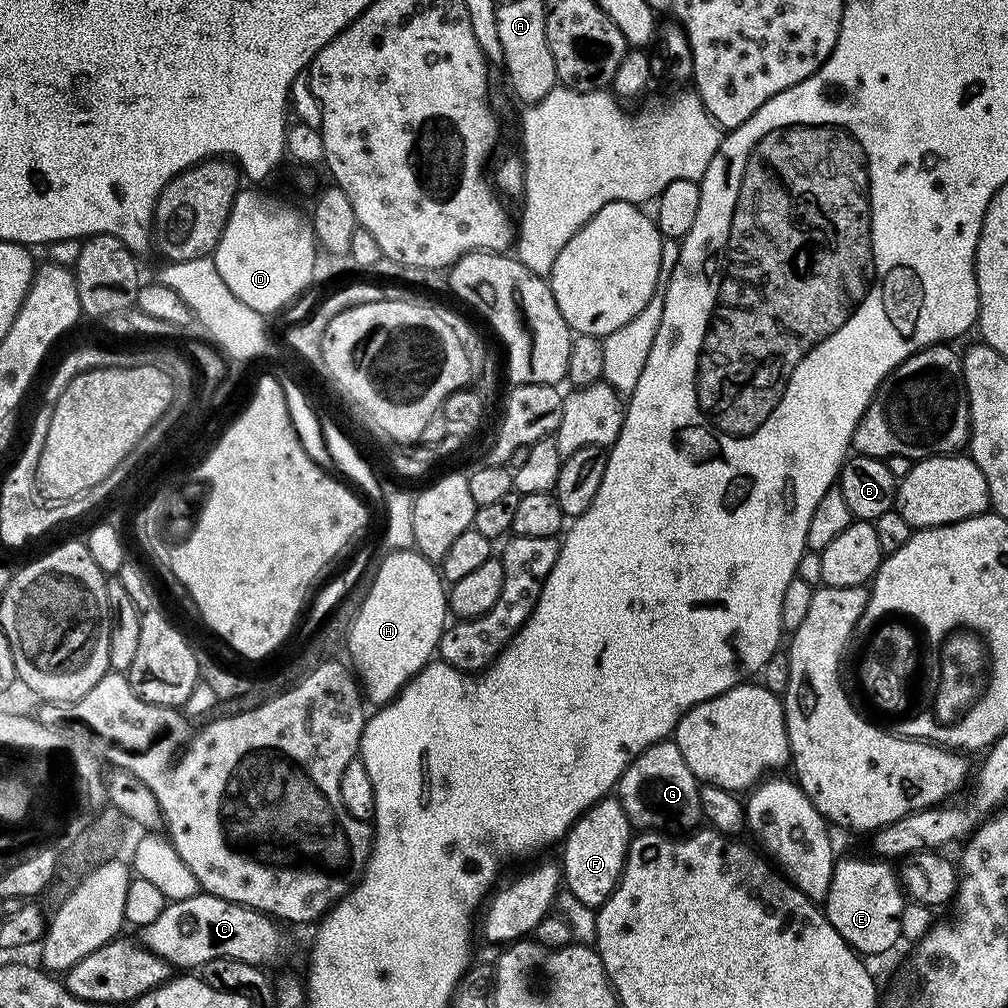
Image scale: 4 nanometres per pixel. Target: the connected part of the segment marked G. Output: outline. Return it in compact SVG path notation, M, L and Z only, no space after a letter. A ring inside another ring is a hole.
M675 739L659 740L650 745L642 754L626 766L626 770L620 776L620 781L615 786L614 796L619 800L622 810L626 810L626 818L632 824L633 829L645 832L662 832L665 834L687 834L701 827L704 820L704 811L700 801L701 781L686 766L686 758L682 758L682 750L678 750Z

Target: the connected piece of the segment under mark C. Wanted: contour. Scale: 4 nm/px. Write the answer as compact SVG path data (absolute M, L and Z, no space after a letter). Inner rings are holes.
M197 894L185 900L165 903L162 914L146 927L139 929L138 939L145 948L161 956L170 965L180 970L196 970L210 958L234 958L247 964L269 966L280 956L284 940L276 929L273 917L235 904L217 896Z

